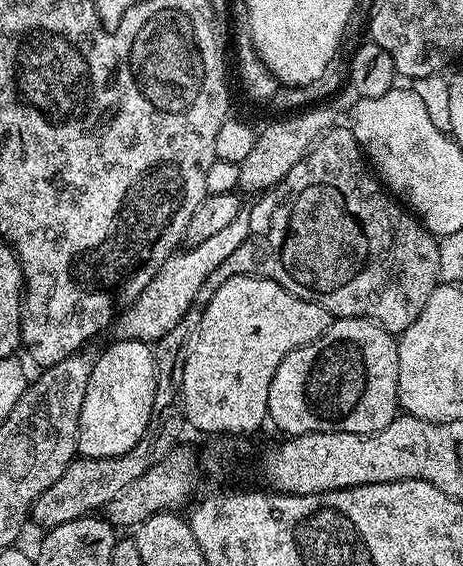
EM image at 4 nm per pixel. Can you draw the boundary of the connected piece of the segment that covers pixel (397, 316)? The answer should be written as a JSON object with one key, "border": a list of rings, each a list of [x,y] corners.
{"border":[[[334,125],[332,130],[321,135],[305,153],[303,160],[299,160],[299,164],[295,164],[295,168],[287,172],[287,176],[281,181],[279,193],[281,195],[278,196],[269,219],[258,230],[256,227],[247,236],[247,240],[243,240],[243,244],[239,244],[239,248],[235,248],[235,252],[231,252],[231,256],[227,256],[227,260],[223,260],[223,264],[219,264],[219,268],[215,268],[215,272],[211,272],[211,276],[203,280],[199,296],[195,296],[183,320],[179,320],[179,324],[175,324],[175,328],[171,328],[171,332],[167,332],[167,336],[160,338],[153,346],[157,381],[155,404],[149,427],[139,444],[135,444],[131,452],[123,452],[123,456],[78,457],[69,465],[67,472],[63,472],[63,476],[59,476],[59,480],[55,480],[51,488],[47,488],[47,492],[37,497],[31,511],[32,521],[37,521],[44,528],[52,528],[67,524],[67,520],[92,515],[108,506],[128,486],[135,484],[135,480],[139,480],[139,476],[143,476],[143,472],[150,470],[156,462],[163,460],[172,450],[178,449],[180,442],[177,441],[180,440],[181,433],[187,430],[185,409],[181,407],[181,381],[189,341],[193,338],[193,331],[197,329],[207,304],[211,304],[211,296],[215,296],[215,292],[219,292],[219,288],[223,288],[227,280],[244,274],[275,280],[275,284],[287,288],[287,292],[319,304],[334,319],[369,318],[394,336],[400,335],[415,320],[415,316],[423,312],[427,296],[431,296],[431,292],[439,284],[438,239],[404,205],[398,204],[386,193],[374,171],[367,165],[361,146],[348,125]]]}

